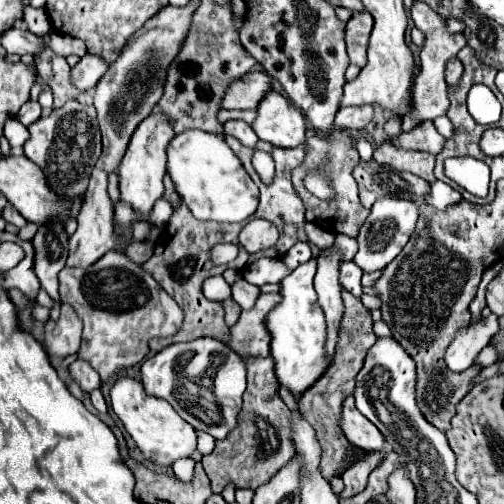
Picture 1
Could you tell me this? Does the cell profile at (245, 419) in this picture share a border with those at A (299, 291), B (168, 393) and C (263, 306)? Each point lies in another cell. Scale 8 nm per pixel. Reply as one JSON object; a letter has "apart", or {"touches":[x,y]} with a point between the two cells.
{"A":{"touches":[274,371]},"B":{"touches":[231,430]},"C":{"touches":[256,358]}}

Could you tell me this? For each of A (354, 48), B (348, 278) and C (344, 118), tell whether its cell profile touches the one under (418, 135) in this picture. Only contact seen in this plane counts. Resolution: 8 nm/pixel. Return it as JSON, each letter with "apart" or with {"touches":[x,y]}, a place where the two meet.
{"A":"apart","B":"apart","C":"apart"}

